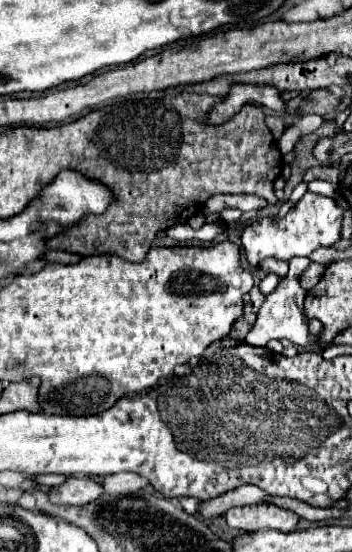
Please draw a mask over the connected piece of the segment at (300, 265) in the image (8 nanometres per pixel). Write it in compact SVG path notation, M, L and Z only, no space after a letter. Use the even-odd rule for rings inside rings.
M291 258L289 260L289 272L287 282L295 282L295 278L309 266L309 258Z

